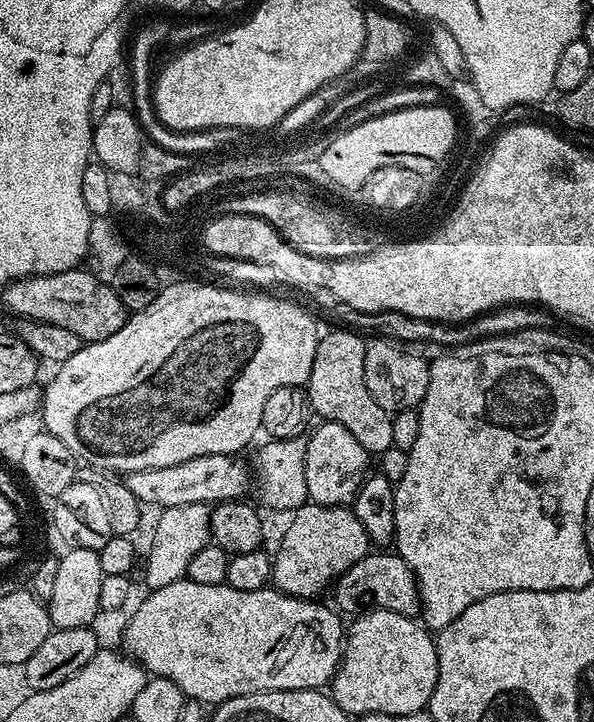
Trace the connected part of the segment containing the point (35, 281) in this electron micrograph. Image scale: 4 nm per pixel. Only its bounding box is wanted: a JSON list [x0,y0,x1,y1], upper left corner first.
[3,267,126,342]

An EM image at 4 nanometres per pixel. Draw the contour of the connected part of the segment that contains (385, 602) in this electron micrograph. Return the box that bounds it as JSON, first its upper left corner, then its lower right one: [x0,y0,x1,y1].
[335,550,422,618]

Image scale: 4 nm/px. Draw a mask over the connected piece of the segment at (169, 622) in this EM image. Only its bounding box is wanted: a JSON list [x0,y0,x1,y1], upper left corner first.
[123,578,345,706]

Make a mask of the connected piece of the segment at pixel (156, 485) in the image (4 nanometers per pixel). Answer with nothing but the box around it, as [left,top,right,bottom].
[126,454,254,510]

